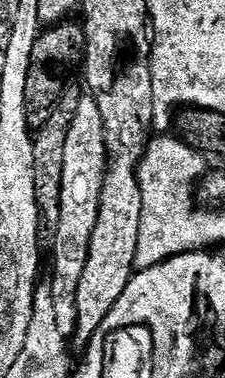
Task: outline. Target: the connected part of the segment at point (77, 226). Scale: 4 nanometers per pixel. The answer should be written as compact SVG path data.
M84 93L77 105L77 113L69 125L69 137L65 137L65 173L61 177L61 221L53 250L55 250L55 276L49 279L53 310L57 313L57 330L64 337L74 336L77 309L75 294L77 281L81 281L81 272L89 253L89 241L93 225L97 225L99 194L103 184L103 174L107 171L107 146L103 136L101 109L90 93Z

